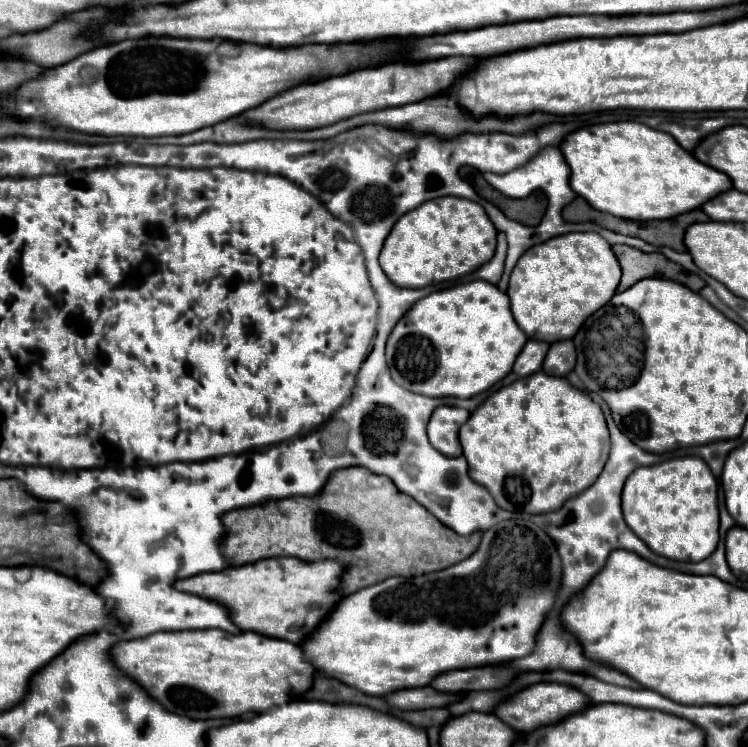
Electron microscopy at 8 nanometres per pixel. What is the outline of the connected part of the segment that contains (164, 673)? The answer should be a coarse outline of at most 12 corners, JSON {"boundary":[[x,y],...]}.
{"boundary":[[156,632],[114,662],[188,718],[262,714],[314,666],[258,632]]}

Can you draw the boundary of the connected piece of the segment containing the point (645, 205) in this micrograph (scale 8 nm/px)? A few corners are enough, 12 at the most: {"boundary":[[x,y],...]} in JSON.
{"boundary":[[634,120],[570,132],[572,190],[626,220],[676,218],[732,188]]}

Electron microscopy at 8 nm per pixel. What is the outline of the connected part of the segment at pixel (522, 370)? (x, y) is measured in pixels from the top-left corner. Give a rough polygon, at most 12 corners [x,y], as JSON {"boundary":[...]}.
{"boundary":[[528,340],[516,358],[520,378],[542,368],[548,342]]}

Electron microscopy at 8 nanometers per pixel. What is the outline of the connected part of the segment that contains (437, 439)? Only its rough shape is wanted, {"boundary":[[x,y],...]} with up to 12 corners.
{"boundary":[[440,406],[428,422],[430,444],[442,454],[462,454],[458,430],[470,412]]}

